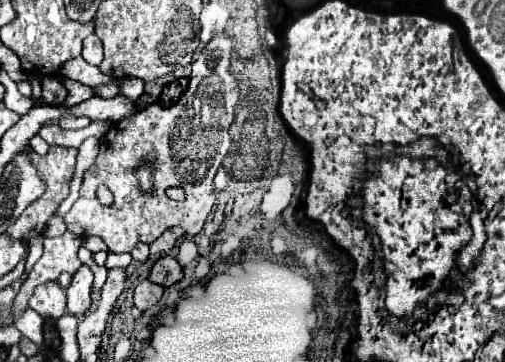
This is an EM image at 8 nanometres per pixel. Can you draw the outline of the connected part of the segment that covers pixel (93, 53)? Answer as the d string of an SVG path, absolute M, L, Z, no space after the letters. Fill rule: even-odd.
M89 35L89 37L83 41L81 57L83 57L89 65L99 65L99 63L103 61L103 47L101 47L101 41L99 41L97 35Z

